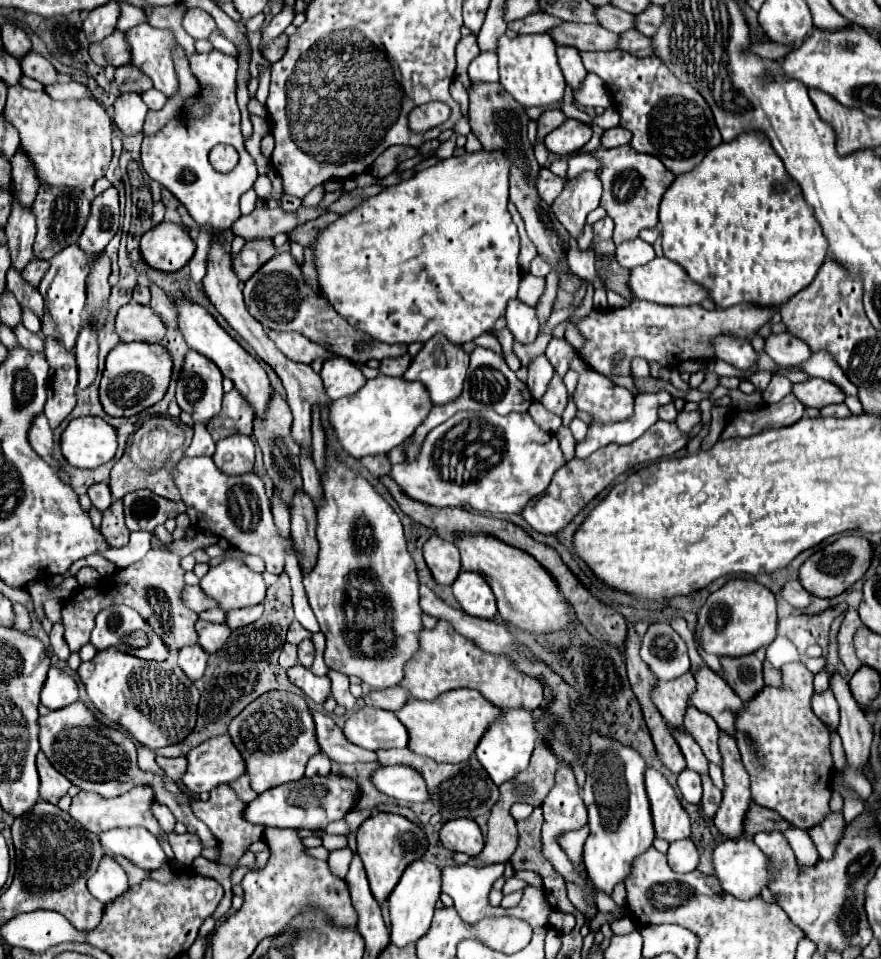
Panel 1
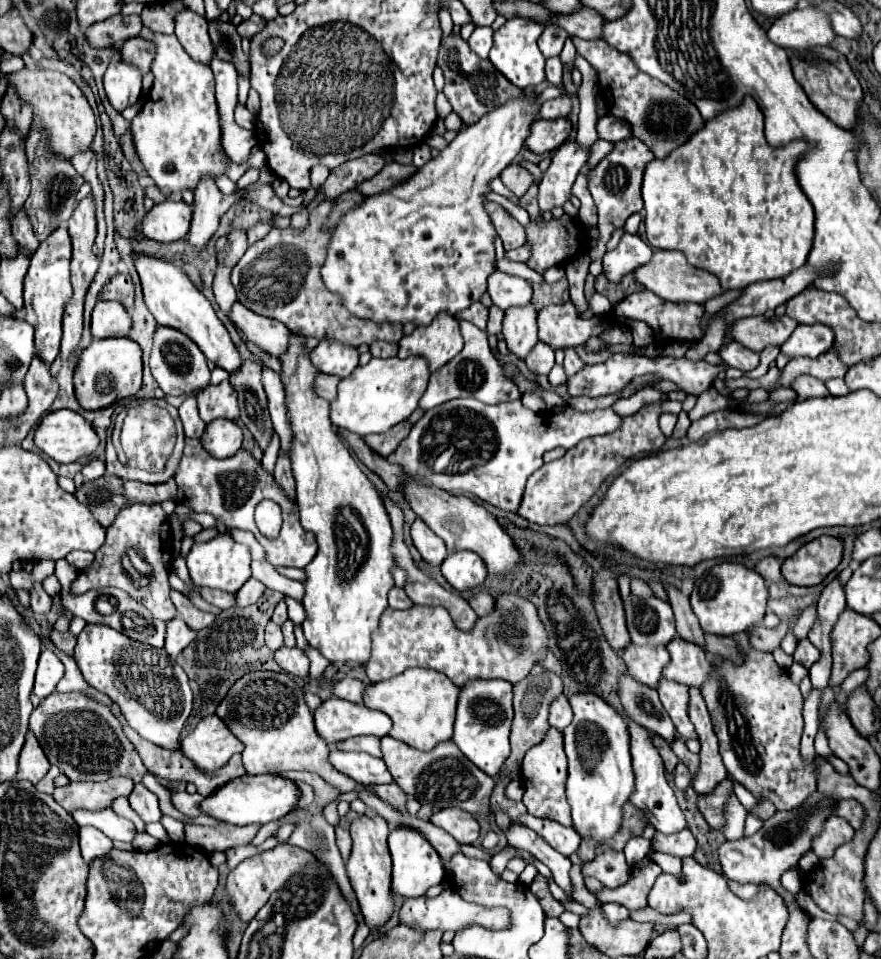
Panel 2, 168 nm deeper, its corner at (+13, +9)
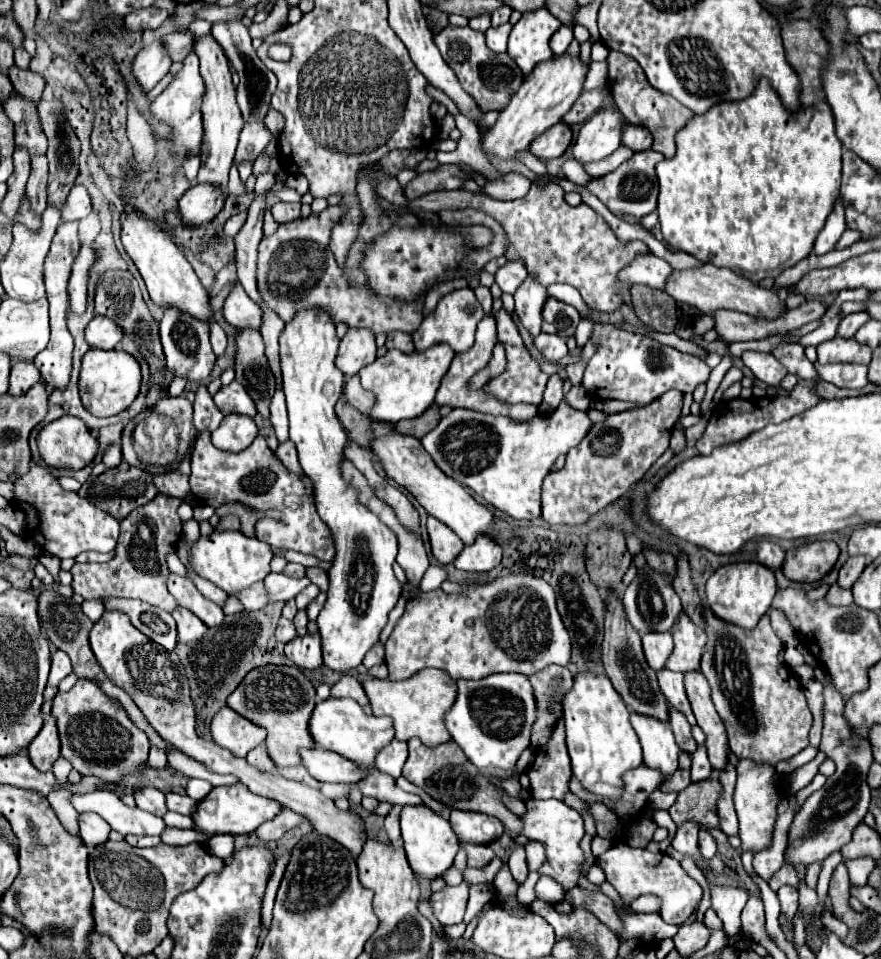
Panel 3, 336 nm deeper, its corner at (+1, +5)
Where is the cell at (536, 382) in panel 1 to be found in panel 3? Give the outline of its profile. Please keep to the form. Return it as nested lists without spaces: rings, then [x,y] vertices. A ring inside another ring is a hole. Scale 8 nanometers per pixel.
[[[527,275],[519,291],[515,291],[515,311],[525,329],[529,329],[533,337],[541,333],[541,311],[545,299],[547,289],[541,283],[537,283],[533,275]]]

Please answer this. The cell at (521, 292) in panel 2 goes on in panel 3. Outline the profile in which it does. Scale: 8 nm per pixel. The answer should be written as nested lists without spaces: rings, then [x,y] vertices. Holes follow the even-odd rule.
[[[515,259],[515,261],[507,261],[503,267],[497,269],[495,283],[501,287],[503,293],[515,293],[525,277],[527,277],[527,267],[523,259]]]

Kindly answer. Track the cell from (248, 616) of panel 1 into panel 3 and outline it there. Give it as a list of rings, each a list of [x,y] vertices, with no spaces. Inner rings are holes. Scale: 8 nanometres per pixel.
[[[269,573],[265,577],[265,583],[267,583],[271,601],[289,601],[299,591],[303,591],[311,581],[309,581],[309,577],[293,579],[293,577],[287,577],[285,573]]]

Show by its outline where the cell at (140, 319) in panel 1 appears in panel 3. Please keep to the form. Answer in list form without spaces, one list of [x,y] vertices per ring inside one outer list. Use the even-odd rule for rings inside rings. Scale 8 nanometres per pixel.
[[[93,317],[85,327],[85,341],[93,349],[115,349],[121,337],[123,331],[119,331],[119,325],[107,317]]]

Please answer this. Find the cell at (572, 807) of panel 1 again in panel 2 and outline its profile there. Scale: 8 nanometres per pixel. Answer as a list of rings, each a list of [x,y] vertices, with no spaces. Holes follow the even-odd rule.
[[[549,729],[545,739],[535,745],[523,759],[521,765],[525,795],[523,803],[527,811],[535,817],[547,817],[553,821],[559,821],[561,825],[571,825],[571,809],[565,797],[565,781],[567,781],[567,759],[563,751],[563,735],[557,729]]]

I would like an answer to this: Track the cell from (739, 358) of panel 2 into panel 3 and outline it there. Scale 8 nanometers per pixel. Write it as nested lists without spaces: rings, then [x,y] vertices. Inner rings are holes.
[[[745,351],[743,353],[743,363],[753,371],[753,375],[771,385],[779,387],[783,377],[787,375],[787,369],[771,355],[771,353],[759,353],[759,351]]]

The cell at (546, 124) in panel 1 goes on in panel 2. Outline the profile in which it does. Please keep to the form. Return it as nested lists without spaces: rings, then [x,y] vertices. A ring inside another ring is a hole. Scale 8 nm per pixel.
[[[557,97],[551,101],[545,101],[541,105],[539,117],[541,119],[557,119],[557,117],[567,117],[571,111],[571,99],[569,97]]]

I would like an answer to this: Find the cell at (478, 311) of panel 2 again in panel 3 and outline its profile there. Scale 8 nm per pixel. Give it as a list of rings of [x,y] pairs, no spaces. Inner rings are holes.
[[[477,287],[475,289],[475,297],[483,305],[485,313],[489,313],[491,311],[491,291],[489,291],[489,287]]]

